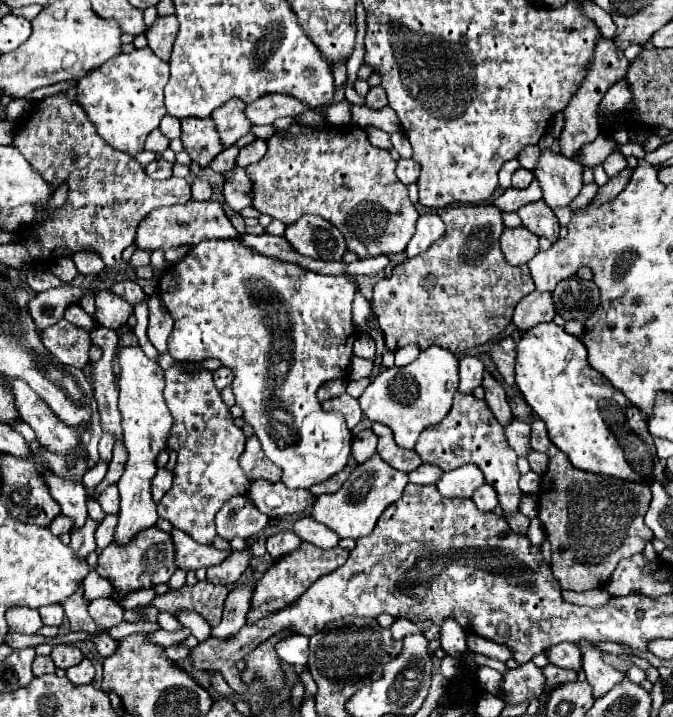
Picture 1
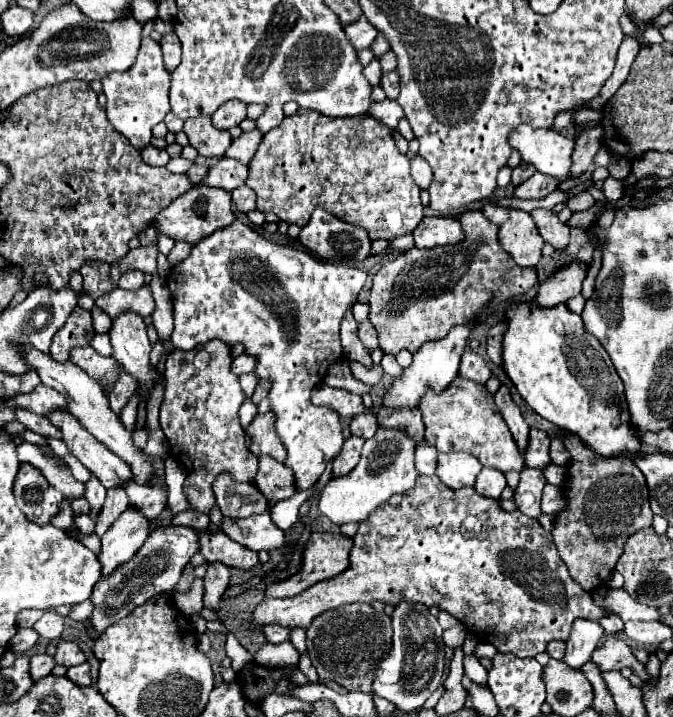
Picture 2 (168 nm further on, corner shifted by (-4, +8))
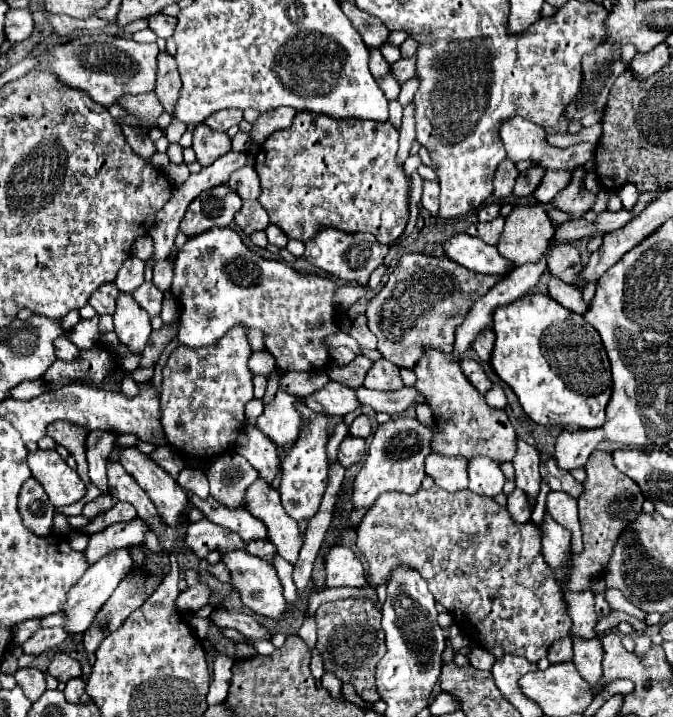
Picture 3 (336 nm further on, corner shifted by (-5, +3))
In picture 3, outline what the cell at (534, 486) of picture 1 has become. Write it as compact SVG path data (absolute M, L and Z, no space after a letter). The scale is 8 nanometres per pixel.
M514 489L514 491L508 495L508 505L506 505L506 509L510 511L514 523L528 523L528 521L530 521L532 509L530 509L530 501L528 501L528 497L526 497L524 491Z

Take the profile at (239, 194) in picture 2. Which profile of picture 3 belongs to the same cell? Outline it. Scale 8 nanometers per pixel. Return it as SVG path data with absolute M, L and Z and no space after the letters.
M244 201L244 207L238 211L234 221L248 237L256 231L264 231L270 225L268 213L258 201Z

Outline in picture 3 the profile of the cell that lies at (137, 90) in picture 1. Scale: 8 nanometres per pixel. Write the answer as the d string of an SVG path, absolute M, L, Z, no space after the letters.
M154 93L146 95L126 95L120 99L120 107L124 107L128 113L136 115L142 123L154 123L158 121L160 113L164 113L158 97Z

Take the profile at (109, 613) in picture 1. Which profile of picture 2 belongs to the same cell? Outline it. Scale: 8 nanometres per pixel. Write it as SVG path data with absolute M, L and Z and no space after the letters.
M85 600L83 604L73 606L69 618L73 618L73 620L85 620L85 618L91 616L91 612L93 612L93 602L91 600Z

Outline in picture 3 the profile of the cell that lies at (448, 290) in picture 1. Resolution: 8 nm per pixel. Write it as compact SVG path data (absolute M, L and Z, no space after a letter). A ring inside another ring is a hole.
M420 253L402 255L390 273L386 287L372 297L366 307L368 327L378 337L378 351L384 359L404 369L416 365L424 347L452 353L454 331L464 321L470 303L486 295L498 281L498 275L468 271L446 257L426 257ZM454 311L458 311L456 317L452 317Z

